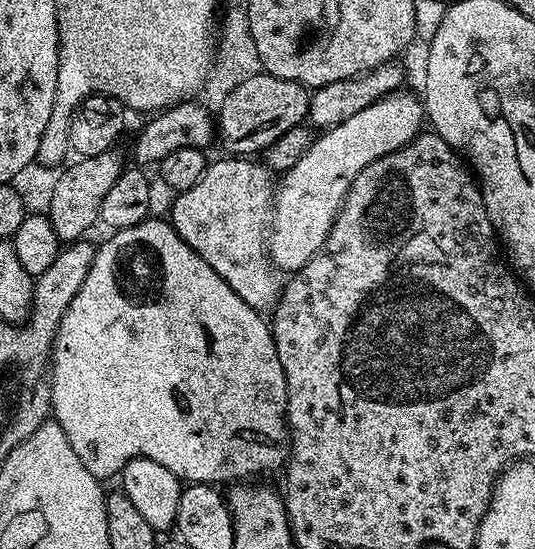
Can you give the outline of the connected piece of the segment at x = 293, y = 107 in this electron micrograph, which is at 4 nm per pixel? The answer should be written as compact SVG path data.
M261 71L237 86L217 108L218 143L223 143L231 151L228 153L239 158L262 153L273 142L277 142L285 130L300 127L307 120L310 101L308 89L302 84Z

